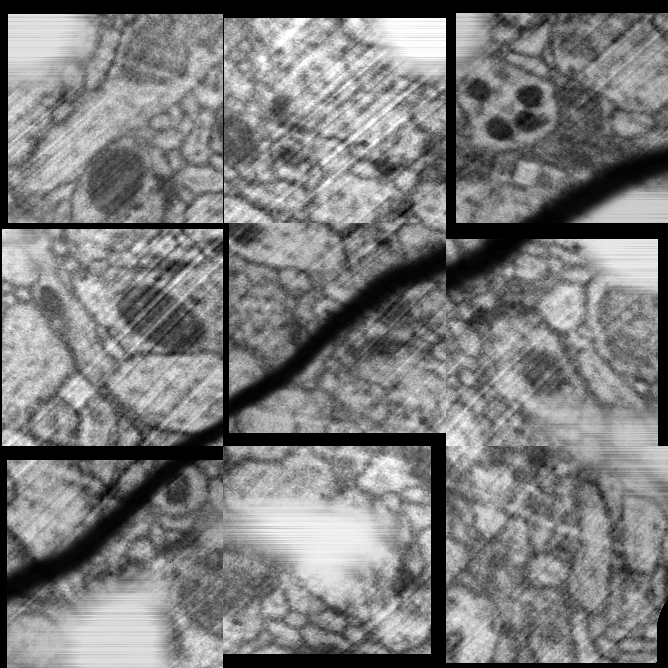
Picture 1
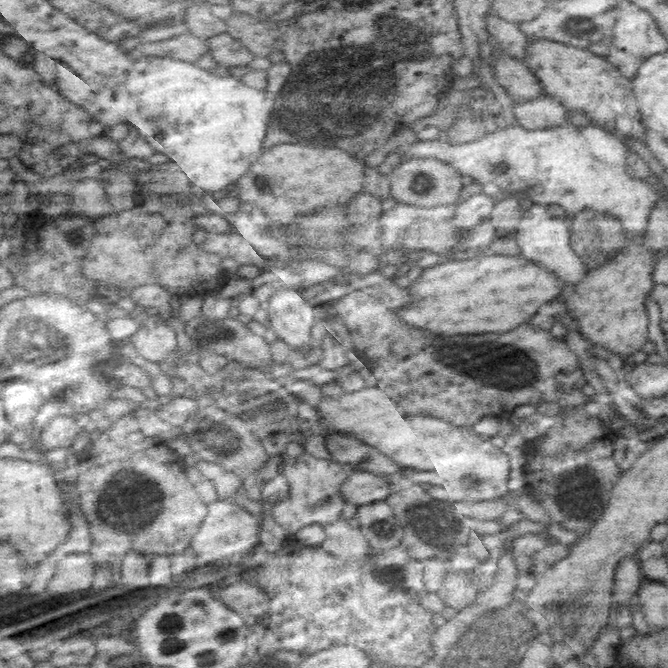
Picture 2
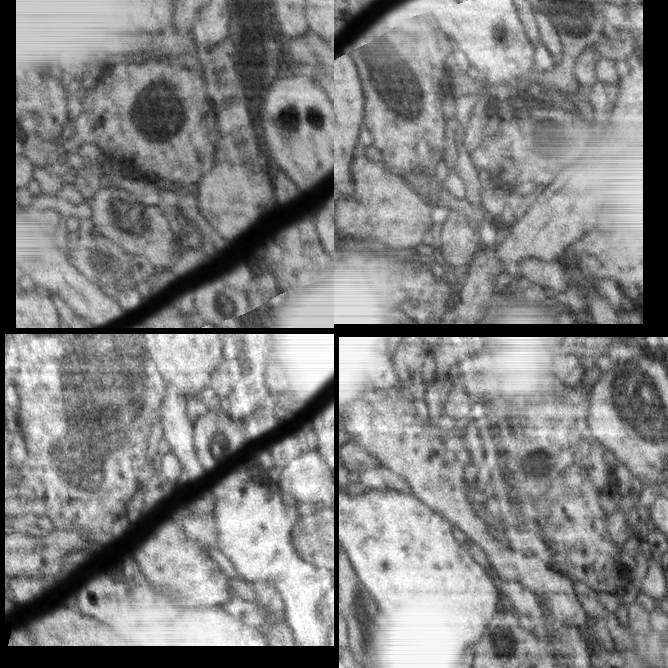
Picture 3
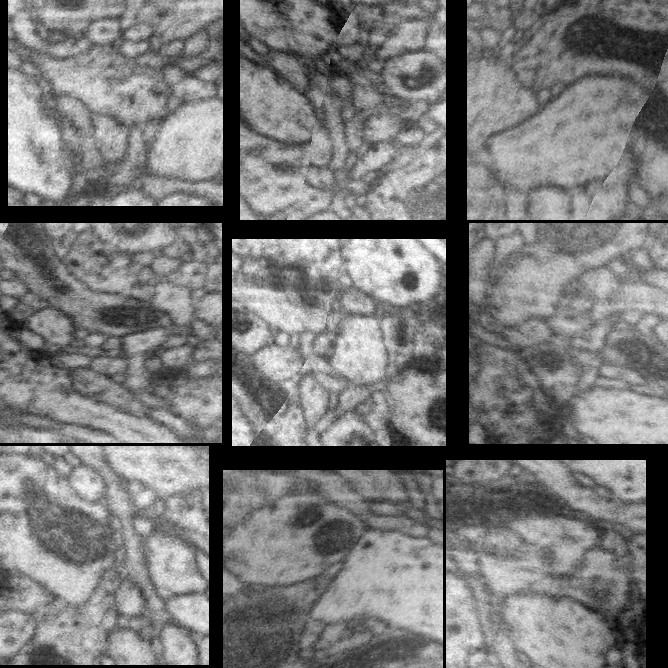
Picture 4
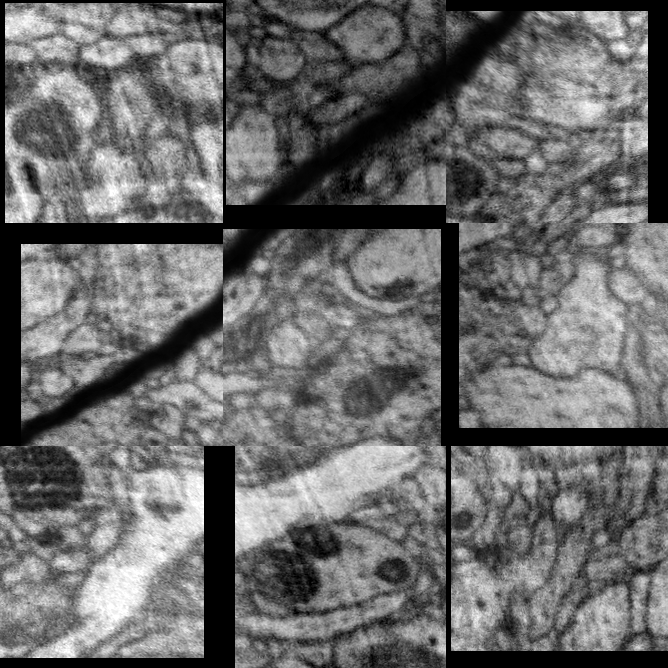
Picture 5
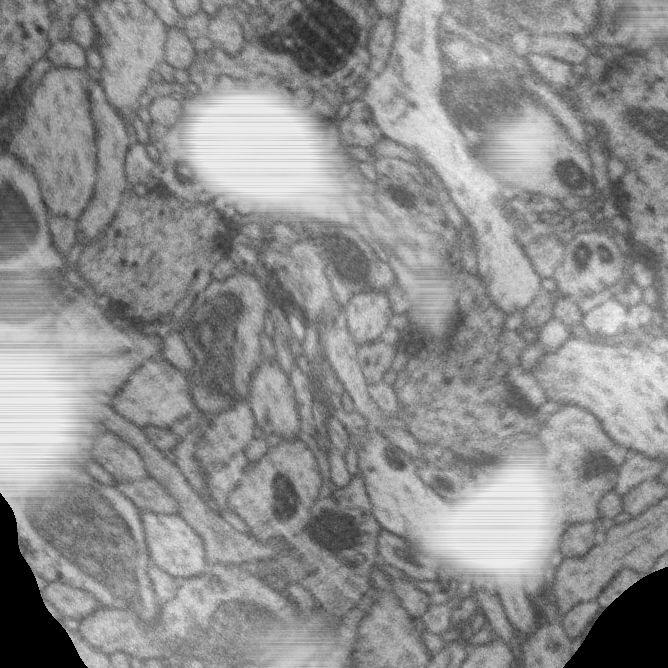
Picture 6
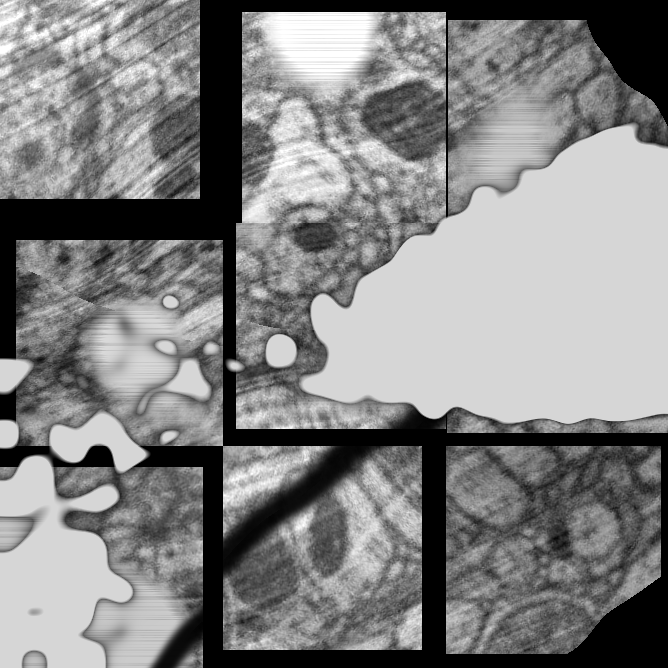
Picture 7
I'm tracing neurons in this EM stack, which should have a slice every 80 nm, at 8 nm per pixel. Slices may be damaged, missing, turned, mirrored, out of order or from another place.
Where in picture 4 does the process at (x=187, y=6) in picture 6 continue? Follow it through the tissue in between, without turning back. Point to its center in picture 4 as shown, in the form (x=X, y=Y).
(x=180, y=655)

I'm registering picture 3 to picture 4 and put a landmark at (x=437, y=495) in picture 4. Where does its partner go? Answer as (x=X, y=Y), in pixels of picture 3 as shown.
(x=514, y=530)

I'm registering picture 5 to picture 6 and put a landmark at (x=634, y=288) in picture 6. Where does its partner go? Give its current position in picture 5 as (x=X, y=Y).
(x=506, y=509)

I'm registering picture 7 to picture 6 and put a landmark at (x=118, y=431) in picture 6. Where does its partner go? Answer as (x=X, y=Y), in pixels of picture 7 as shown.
(x=512, y=531)

